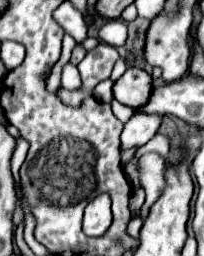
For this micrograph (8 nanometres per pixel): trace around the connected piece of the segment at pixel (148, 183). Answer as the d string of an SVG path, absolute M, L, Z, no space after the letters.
M144 154L140 160L140 182L146 190L146 202L140 210L142 220L146 220L146 214L150 212L150 206L160 198L160 194L166 188L166 162L158 154Z

